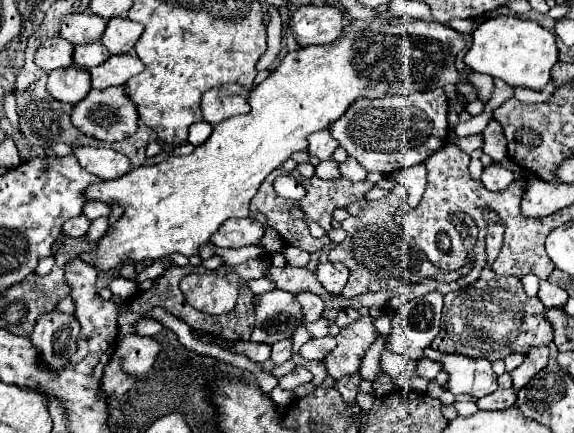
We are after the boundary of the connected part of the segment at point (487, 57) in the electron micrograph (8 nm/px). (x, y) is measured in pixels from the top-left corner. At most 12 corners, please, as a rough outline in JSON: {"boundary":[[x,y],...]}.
{"boundary":[[490,17],[464,63],[510,87],[542,89],[556,37],[536,21]]}

